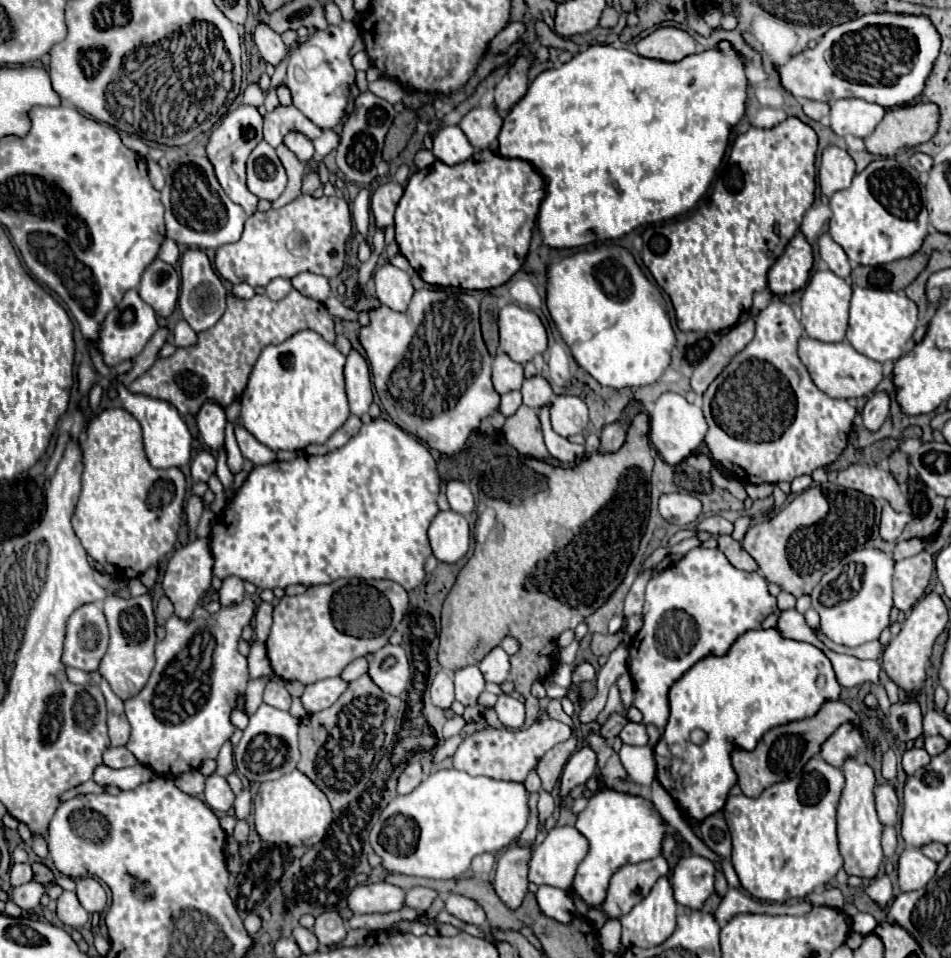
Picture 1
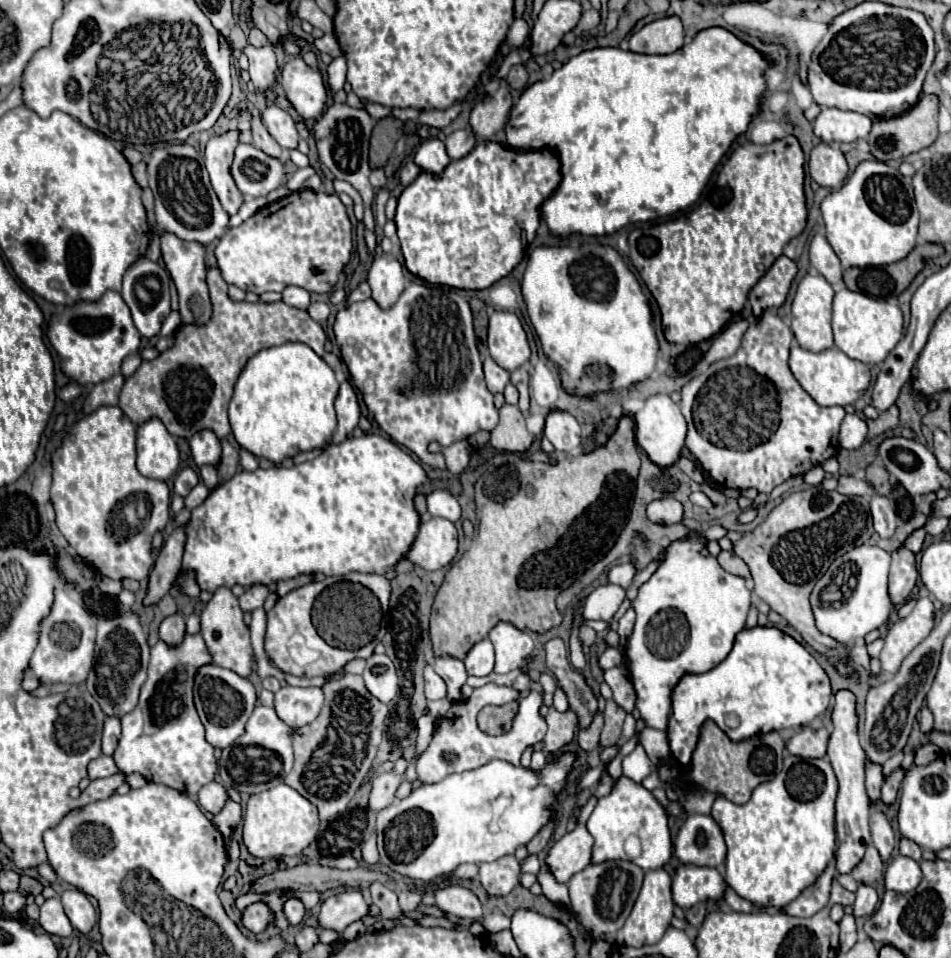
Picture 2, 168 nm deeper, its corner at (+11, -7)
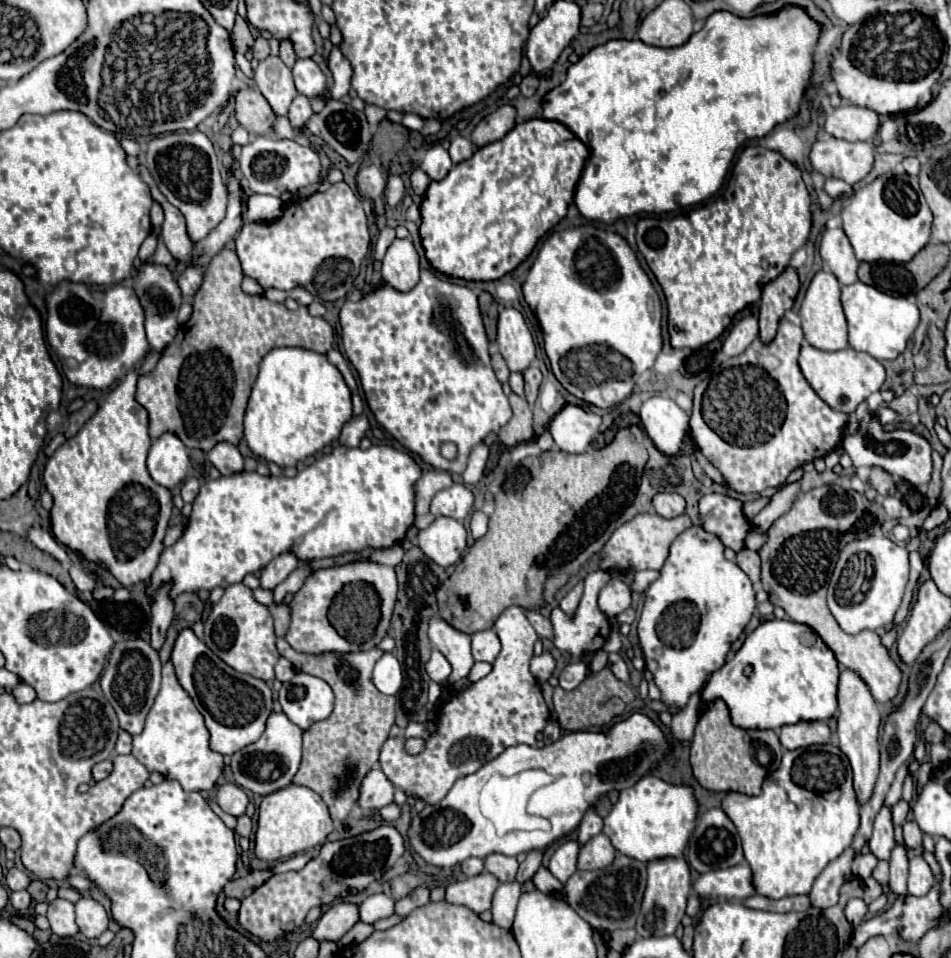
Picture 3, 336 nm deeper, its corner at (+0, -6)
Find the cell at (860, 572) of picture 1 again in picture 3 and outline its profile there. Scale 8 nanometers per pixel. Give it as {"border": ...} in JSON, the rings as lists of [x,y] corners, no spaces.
{"border":[[[869,536],[857,542],[849,542],[849,546],[841,550],[829,582],[829,610],[847,634],[885,628],[893,622],[893,616],[903,600],[907,582],[909,552],[905,548],[897,546],[885,536]]]}

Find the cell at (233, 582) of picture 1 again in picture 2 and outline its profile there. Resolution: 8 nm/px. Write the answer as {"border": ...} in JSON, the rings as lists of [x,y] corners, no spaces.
{"border":[[[220,587],[208,601],[200,619],[202,619],[202,635],[214,657],[214,663],[218,667],[238,673],[240,677],[248,677],[252,673],[254,653],[252,653],[252,645],[250,645],[250,633],[246,631],[242,615],[244,613],[238,607],[238,599],[232,595],[232,591],[228,587]]]}

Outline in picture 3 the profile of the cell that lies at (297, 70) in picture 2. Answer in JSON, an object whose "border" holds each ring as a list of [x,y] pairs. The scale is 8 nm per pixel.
{"border":[[[303,58],[303,60],[295,62],[293,78],[295,78],[297,92],[305,94],[309,98],[313,98],[325,90],[325,74],[317,66],[317,62],[311,58]]]}

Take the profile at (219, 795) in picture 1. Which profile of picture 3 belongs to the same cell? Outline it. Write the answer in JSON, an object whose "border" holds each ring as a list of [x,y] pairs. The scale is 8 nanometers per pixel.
{"border":[[[223,784],[217,790],[217,804],[231,816],[243,816],[249,804],[247,794],[237,784]]]}

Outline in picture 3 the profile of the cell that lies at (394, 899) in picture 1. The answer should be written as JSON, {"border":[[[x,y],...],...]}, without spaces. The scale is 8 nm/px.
{"border":[[[339,902],[323,912],[323,916],[317,920],[311,936],[317,942],[339,942],[353,924],[359,922],[359,908],[349,902]]]}

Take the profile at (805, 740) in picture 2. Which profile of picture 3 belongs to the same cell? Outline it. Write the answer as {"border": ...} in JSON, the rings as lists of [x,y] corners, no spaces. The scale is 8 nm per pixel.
{"border":[[[797,722],[789,726],[781,726],[779,742],[787,750],[805,748],[811,744],[825,744],[829,742],[829,726],[825,722]]]}

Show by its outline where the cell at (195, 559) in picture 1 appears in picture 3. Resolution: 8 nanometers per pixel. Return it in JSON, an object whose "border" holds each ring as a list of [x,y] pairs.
{"border":[[[191,628],[183,630],[175,642],[171,662],[175,666],[177,680],[191,696],[193,704],[205,718],[205,726],[211,734],[209,748],[219,754],[235,754],[237,750],[253,744],[265,730],[265,722],[271,714],[271,688],[249,674],[241,674],[217,658]]]}

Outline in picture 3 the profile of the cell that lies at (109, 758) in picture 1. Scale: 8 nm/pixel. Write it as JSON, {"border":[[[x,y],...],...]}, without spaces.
{"border":[[[103,760],[103,762],[99,762],[99,764],[93,766],[93,778],[95,778],[95,780],[103,780],[103,778],[109,776],[111,770],[113,770],[111,760]]]}

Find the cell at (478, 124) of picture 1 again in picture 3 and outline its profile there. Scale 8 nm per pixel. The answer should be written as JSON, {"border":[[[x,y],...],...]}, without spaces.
{"border":[[[457,136],[457,138],[451,140],[451,146],[449,146],[447,152],[449,152],[453,164],[459,164],[459,162],[471,158],[471,156],[473,156],[473,150],[475,150],[475,146],[471,144],[471,140]]]}

